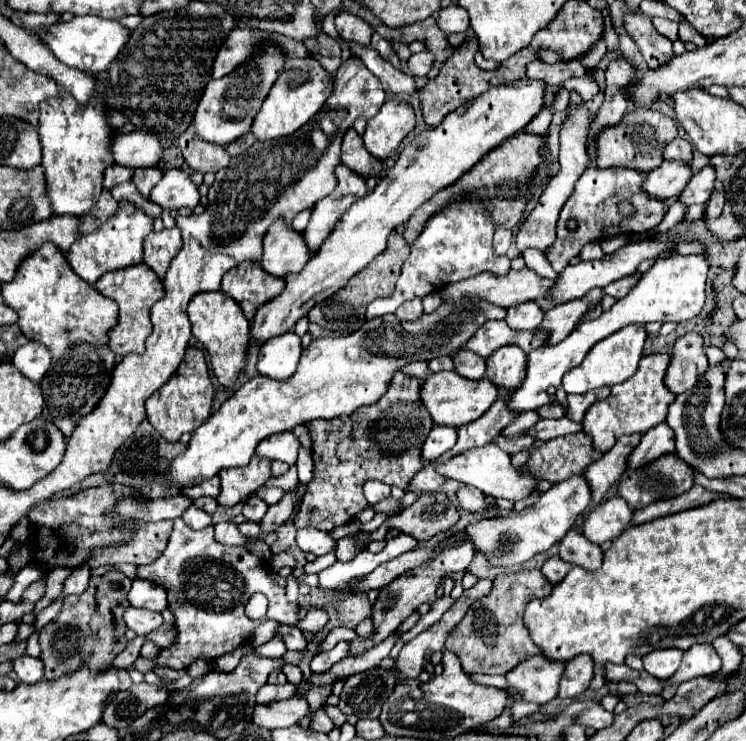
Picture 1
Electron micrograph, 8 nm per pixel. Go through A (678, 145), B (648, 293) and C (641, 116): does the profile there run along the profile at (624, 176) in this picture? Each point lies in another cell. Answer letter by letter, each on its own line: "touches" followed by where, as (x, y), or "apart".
A: apart
B: apart
C: touches (619, 166)

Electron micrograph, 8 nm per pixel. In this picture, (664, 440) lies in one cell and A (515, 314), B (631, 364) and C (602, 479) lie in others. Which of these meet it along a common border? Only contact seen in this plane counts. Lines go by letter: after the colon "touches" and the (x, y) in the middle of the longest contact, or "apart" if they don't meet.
A: apart
B: apart
C: touches (631, 451)

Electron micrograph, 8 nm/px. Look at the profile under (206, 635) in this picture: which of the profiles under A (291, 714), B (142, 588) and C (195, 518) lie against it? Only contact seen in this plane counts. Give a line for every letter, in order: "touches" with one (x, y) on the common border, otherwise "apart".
A: apart
B: touches (159, 584)
C: touches (193, 528)

